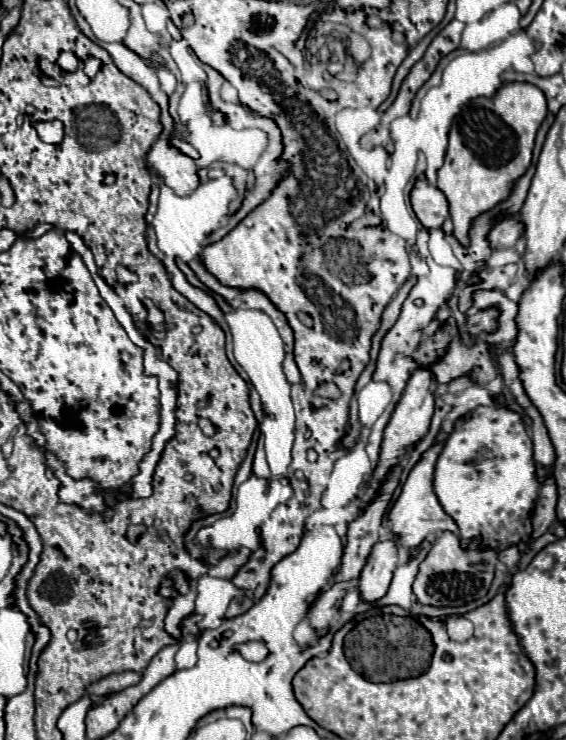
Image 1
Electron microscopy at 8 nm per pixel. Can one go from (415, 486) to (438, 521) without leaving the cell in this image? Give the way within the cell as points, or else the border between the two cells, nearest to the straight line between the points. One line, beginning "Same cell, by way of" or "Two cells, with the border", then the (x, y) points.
Same cell, by way of (416, 522)

